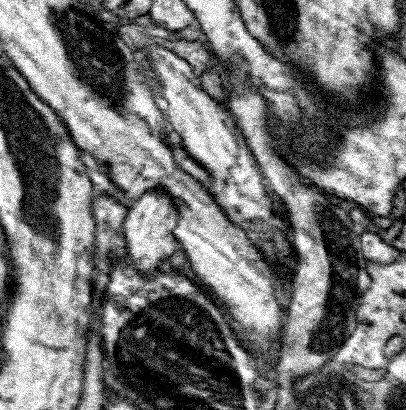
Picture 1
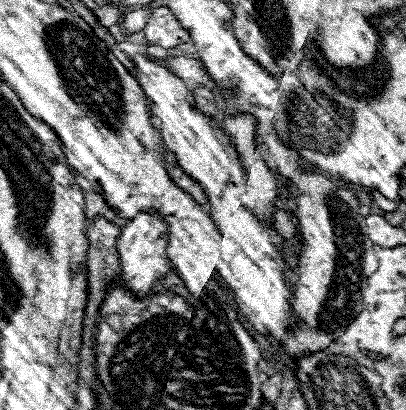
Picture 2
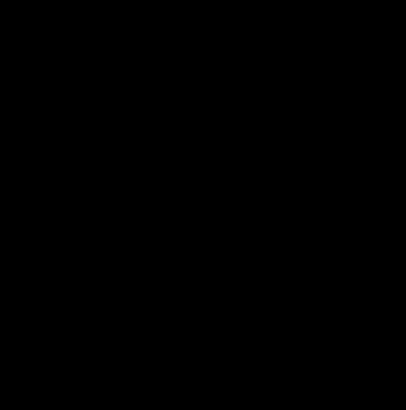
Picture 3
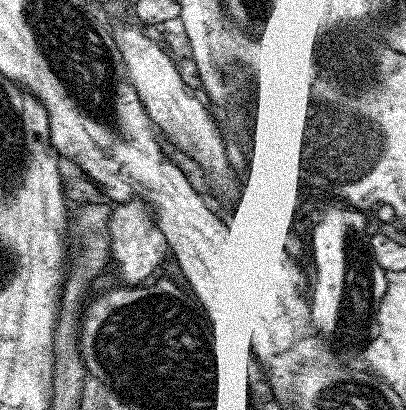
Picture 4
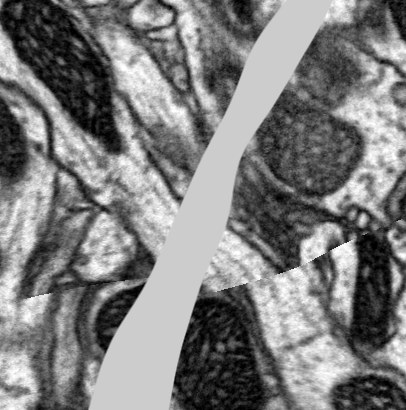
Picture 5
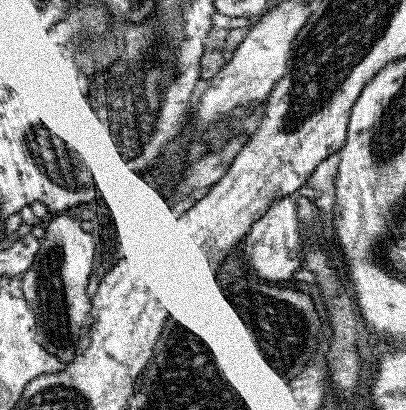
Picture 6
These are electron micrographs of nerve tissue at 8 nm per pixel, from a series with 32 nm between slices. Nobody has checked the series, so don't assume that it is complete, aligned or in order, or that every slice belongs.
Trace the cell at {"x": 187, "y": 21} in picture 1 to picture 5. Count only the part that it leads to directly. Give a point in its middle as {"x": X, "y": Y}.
{"x": 149, "y": 13}

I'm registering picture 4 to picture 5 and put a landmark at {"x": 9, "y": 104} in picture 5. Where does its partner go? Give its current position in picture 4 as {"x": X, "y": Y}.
{"x": 11, "y": 95}

